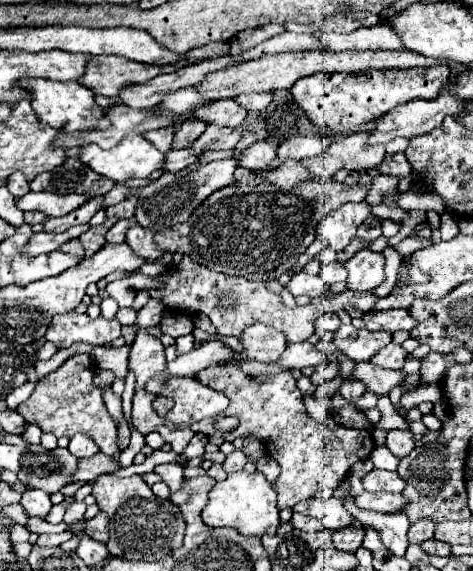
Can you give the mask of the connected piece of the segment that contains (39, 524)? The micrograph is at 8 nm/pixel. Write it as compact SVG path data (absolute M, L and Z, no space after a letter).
M30 517L30 519L27 522L26 528L30 533L37 534L61 533L70 530L70 526L65 524L64 522L60 524L51 524L45 520L36 517Z

